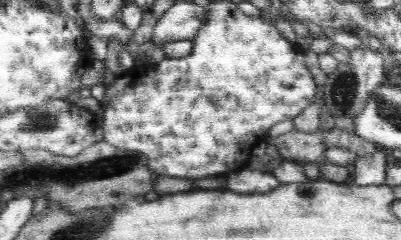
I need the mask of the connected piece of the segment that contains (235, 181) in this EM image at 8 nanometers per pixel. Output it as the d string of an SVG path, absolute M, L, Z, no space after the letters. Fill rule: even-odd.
M240 170L226 174L226 188L240 192L240 194L265 193L278 188L281 183L269 171L264 170Z

